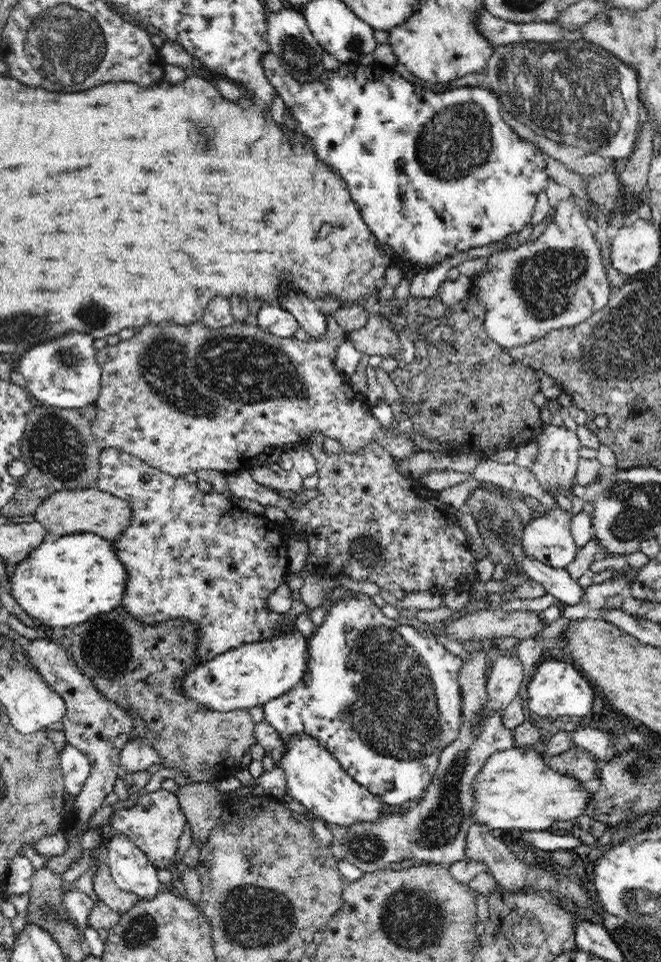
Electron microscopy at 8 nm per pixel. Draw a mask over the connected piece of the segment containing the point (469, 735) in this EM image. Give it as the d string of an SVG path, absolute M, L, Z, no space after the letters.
M486 650L470 652L468 662L460 666L457 670L457 686L460 690L460 725L457 728L457 736L453 738L452 744L440 752L438 765L432 783L421 796L418 802L418 812L420 814L390 814L380 816L380 820L357 821L354 824L346 825L347 835L339 841L343 844L345 859L355 864L362 872L376 872L389 867L392 862L401 862L402 864L419 863L423 860L434 862L448 869L453 862L458 862L466 857L466 838L468 830L475 822L472 818L472 790L473 778L480 772L484 766L485 760L492 756L493 752L502 752L504 749L514 748L515 742L512 737L511 729L503 724L502 709L488 709L488 678L490 678L492 666L488 660Z

